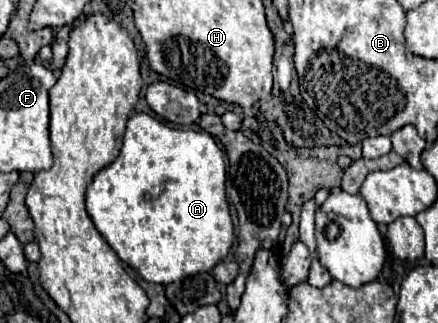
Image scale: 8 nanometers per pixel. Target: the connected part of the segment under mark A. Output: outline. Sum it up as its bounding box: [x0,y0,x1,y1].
[87,113,235,285]

